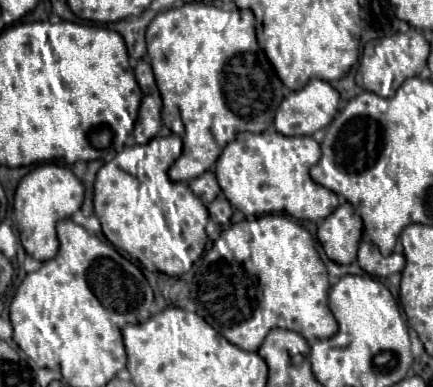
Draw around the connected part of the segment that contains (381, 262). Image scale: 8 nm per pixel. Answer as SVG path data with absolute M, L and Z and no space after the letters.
M364 240L360 242L360 250L358 250L358 264L362 270L366 270L370 276L376 278L386 278L394 272L400 272L406 264L404 254L390 254L390 256L382 256L380 250L370 242Z

